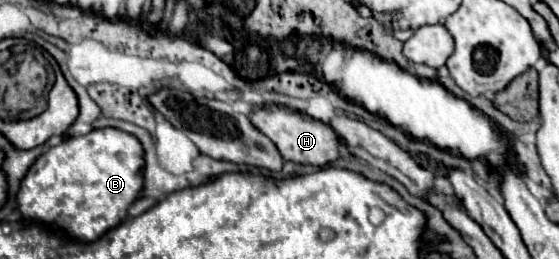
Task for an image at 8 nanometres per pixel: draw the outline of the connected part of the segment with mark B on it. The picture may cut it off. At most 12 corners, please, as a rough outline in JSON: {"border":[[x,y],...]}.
{"border":[[108,127],[28,169],[24,219],[96,241],[144,185],[144,151]]}

